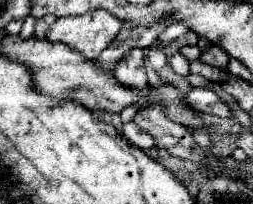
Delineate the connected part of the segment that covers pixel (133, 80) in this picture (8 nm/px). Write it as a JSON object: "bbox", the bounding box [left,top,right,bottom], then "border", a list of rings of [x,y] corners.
{"bbox":[114,50,148,90],"border":[[[132,50],[124,60],[118,62],[114,70],[114,78],[122,82],[122,86],[134,86],[134,90],[146,90],[148,80],[146,80],[146,68],[144,68],[144,58],[142,50]]]}

